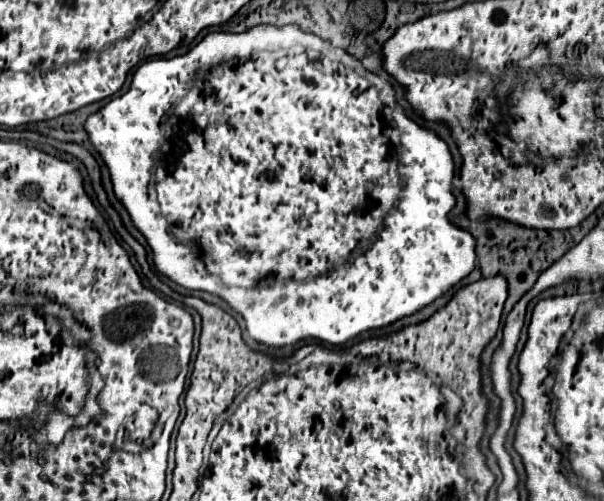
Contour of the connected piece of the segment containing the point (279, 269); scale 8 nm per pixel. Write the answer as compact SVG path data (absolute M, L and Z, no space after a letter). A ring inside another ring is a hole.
M259 24L259 26L253 26L245 32L239 32L239 34L231 34L231 32L209 32L197 46L193 46L187 54L183 56L175 56L175 58L161 58L161 60L149 60L145 64L141 64L137 68L137 72L133 74L133 80L131 80L131 88L121 94L121 96L115 96L111 102L107 102L101 110L97 110L95 114L91 114L85 122L85 130L89 134L89 142L93 144L93 148L99 152L99 156L103 158L103 162L107 164L109 168L109 174L111 174L111 182L113 182L113 192L117 196L117 200L125 206L125 210L129 212L131 216L131 222L135 224L135 228L145 236L147 244L151 246L153 250L153 262L155 262L155 268L159 274L167 276L169 280L173 280L175 284L187 288L187 290L205 290L205 292L211 292L211 294L217 294L219 298L223 298L233 310L237 310L243 320L245 320L245 328L249 332L249 336L259 342L259 344L265 344L267 348L283 348L283 346L295 346L297 342L301 340L319 340L319 342L327 342L327 344L333 344L333 346L341 346L341 344L347 344L349 340L357 338L359 334L363 332L371 332L371 330L379 330L383 326L389 326L401 318L407 318L411 314L417 314L419 310L423 310L425 306L433 304L439 296L445 296L455 284L459 284L465 276L469 276L475 266L477 266L477 252L475 252L475 240L473 240L473 234L469 234L469 230L461 230L459 226L451 224L451 218L449 218L449 212L453 210L455 206L455 194L451 192L453 190L453 176L455 176L455 160L453 160L453 154L447 146L447 142L431 128L425 128L425 126L419 126L415 120L408 118L402 108L398 105L395 100L395 91L393 86L385 81L381 81L380 77L373 74L372 72L365 69L361 63L358 63L354 67L354 59L343 49L334 48L328 41L317 38L317 34L313 32L307 32L303 30L301 26L297 24L285 24L285 26L269 26L269 24ZM379 92L384 93L386 98L390 98L391 102L386 102L388 105L392 105L391 110L387 104L381 102L379 98Z

